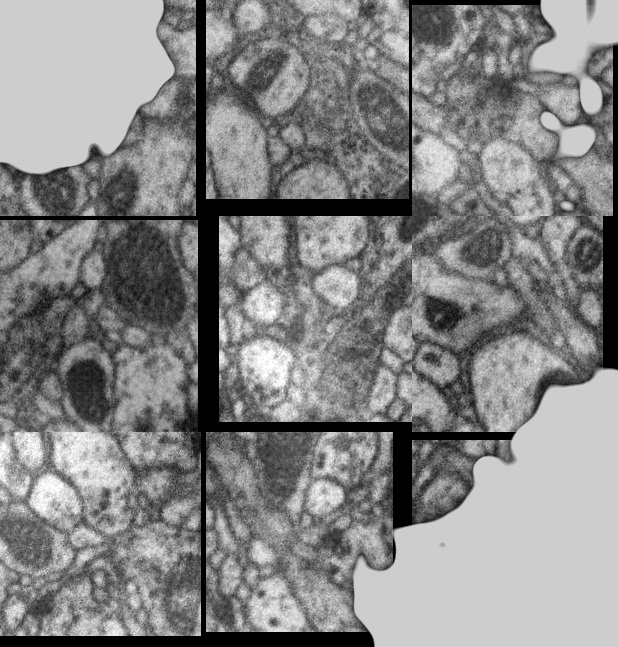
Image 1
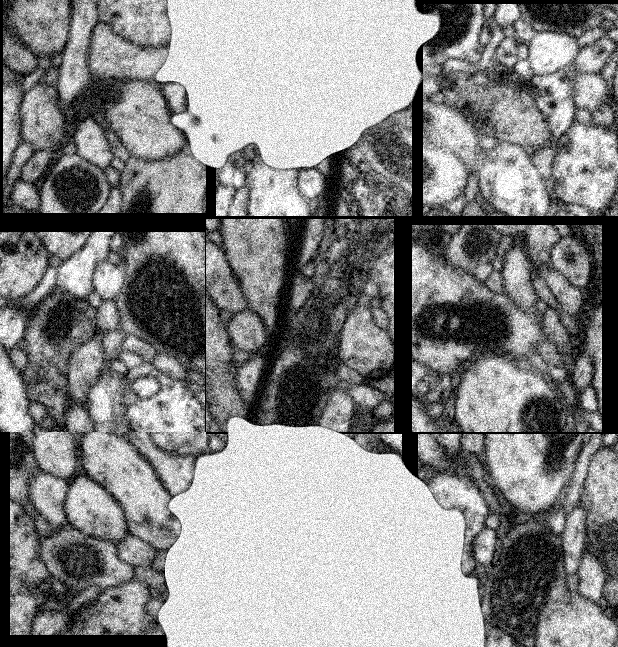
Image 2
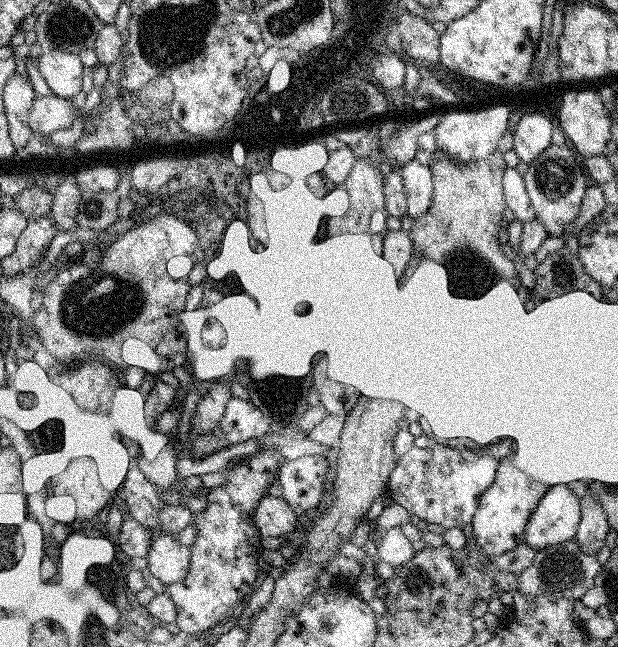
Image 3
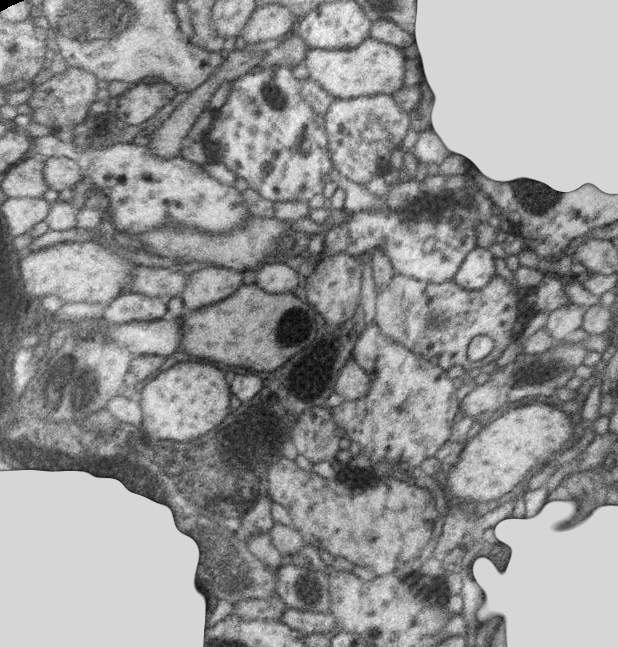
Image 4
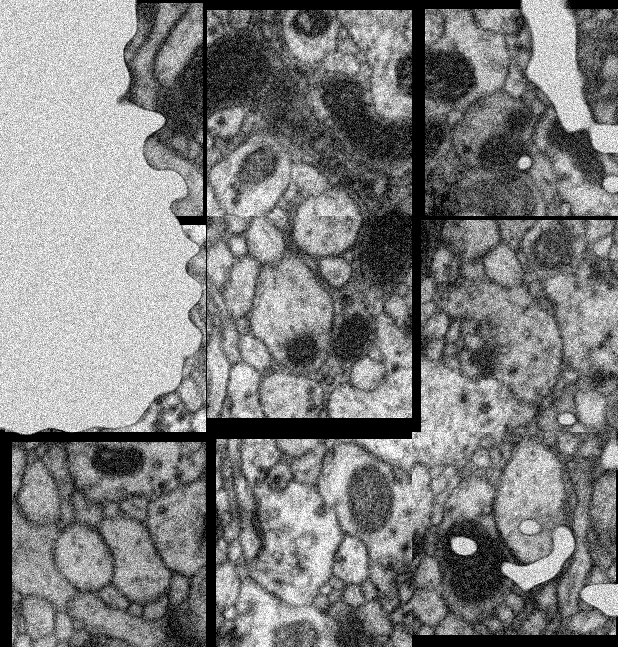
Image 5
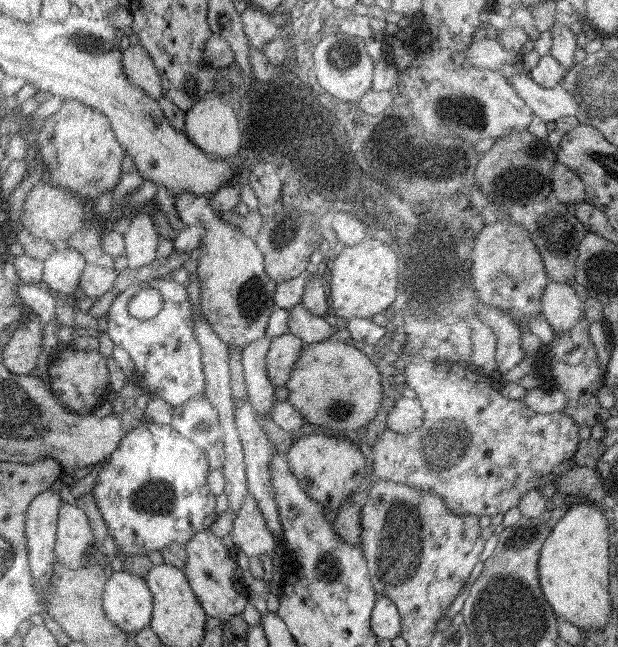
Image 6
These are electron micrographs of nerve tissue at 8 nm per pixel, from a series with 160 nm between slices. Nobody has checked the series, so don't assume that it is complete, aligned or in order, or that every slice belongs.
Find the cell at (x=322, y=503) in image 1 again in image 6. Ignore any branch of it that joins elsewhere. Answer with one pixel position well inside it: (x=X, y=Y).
(x=388, y=625)

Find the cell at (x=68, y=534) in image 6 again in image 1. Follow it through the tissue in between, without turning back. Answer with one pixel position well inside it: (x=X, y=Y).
(x=26, y=432)

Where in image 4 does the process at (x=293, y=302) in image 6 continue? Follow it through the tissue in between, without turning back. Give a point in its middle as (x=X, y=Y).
(x=131, y=307)

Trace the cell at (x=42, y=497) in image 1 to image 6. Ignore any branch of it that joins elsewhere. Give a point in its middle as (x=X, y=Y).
(x=129, y=601)

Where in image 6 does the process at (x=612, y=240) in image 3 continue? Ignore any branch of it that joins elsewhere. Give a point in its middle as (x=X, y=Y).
(x=20, y=353)

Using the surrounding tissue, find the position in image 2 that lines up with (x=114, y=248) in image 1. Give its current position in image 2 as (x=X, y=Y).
(x=132, y=263)

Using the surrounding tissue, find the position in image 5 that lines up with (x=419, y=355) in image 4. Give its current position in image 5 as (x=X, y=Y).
(x=397, y=471)

